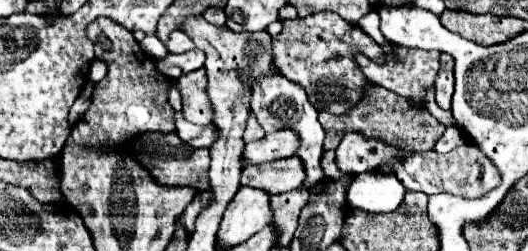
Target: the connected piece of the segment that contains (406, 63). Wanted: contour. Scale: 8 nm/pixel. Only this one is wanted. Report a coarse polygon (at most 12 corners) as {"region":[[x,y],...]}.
{"region":[[388,44],[384,64],[356,52],[370,84],[406,100],[434,88],[440,52]]}

